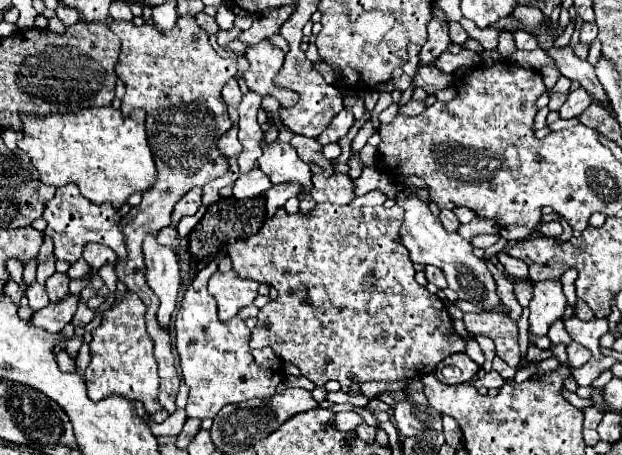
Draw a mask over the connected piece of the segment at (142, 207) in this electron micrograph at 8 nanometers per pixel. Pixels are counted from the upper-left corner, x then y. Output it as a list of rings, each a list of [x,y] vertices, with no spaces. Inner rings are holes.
[[[180,17],[178,23],[176,23],[176,27],[172,31],[166,31],[166,33],[158,31],[154,25],[146,25],[144,23],[144,25],[136,27],[130,21],[128,23],[126,21],[122,21],[122,23],[110,21],[110,29],[122,41],[122,51],[120,51],[120,61],[116,65],[116,75],[118,75],[118,79],[124,81],[126,95],[122,99],[122,109],[120,111],[122,111],[122,115],[130,115],[134,109],[142,107],[148,113],[148,117],[146,117],[146,135],[148,135],[148,143],[150,143],[150,149],[152,149],[154,159],[156,159],[156,167],[158,167],[158,179],[152,185],[152,189],[146,191],[142,195],[142,203],[138,207],[132,207],[130,213],[118,223],[118,229],[124,233],[124,239],[126,239],[128,257],[126,257],[126,261],[118,261],[116,263],[116,275],[126,285],[126,289],[132,291],[132,293],[136,293],[146,303],[146,307],[148,307],[148,311],[146,311],[146,327],[148,327],[148,333],[150,333],[150,337],[154,341],[154,357],[158,361],[158,373],[160,373],[158,403],[168,413],[174,413],[176,411],[174,397],[176,397],[176,391],[180,387],[180,379],[178,379],[178,373],[176,373],[176,367],[174,367],[170,333],[166,329],[160,329],[160,323],[156,321],[158,297],[152,293],[152,289],[148,289],[148,283],[144,281],[142,241],[144,241],[146,233],[158,233],[162,227],[170,225],[170,221],[172,221],[170,219],[172,209],[174,209],[176,201],[184,193],[188,193],[196,185],[202,187],[210,179],[220,177],[220,175],[224,175],[228,171],[228,161],[224,161],[224,157],[222,157],[222,153],[218,151],[218,145],[216,145],[218,139],[222,137],[222,133],[226,133],[232,127],[232,123],[228,119],[228,111],[226,111],[224,99],[220,97],[220,89],[226,85],[228,79],[232,79],[238,73],[238,63],[234,59],[220,57],[220,53],[210,45],[208,33],[196,25],[194,17]],[[188,99],[190,99],[190,103],[196,101],[196,99],[200,99],[202,107],[198,105],[198,111],[196,109],[192,111],[192,105],[186,105]]]

